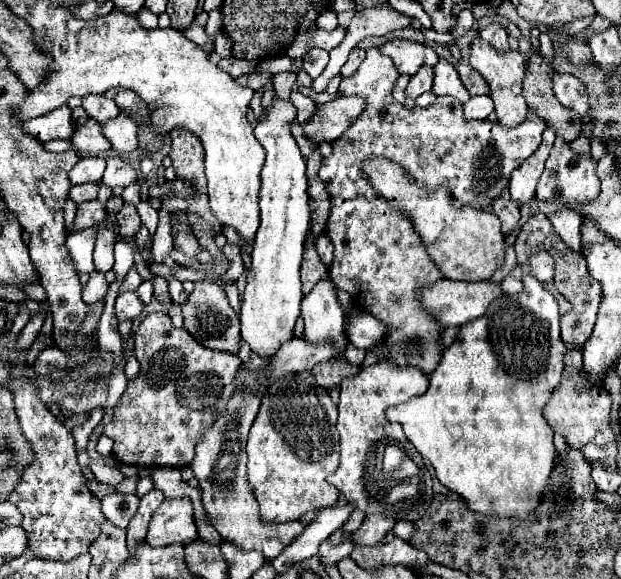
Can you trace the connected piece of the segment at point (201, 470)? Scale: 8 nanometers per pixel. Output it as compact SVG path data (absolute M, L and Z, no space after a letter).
M256 352L250 354L250 364L244 362L244 368L240 368L240 380L236 384L236 392L228 400L228 408L216 418L216 424L204 432L204 436L196 444L196 456L192 462L194 476L200 482L202 488L202 502L206 508L206 514L210 518L210 524L218 530L224 542L236 544L240 550L260 550L264 552L266 560L276 558L284 546L288 546L300 532L302 524L296 522L264 522L258 504L252 496L252 490L246 482L246 436L248 430L258 414L260 408L260 396L256 396L256 380L260 378L260 372L268 368L272 362L270 358L256 356Z

